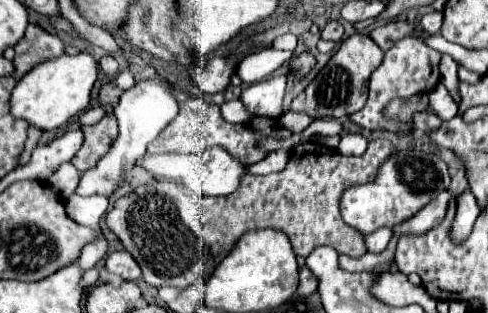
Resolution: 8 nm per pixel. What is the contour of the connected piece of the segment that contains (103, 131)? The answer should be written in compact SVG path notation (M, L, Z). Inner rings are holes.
M105 115L97 125L91 125L89 129L83 129L85 143L73 157L73 165L79 171L93 169L97 161L109 151L113 137L117 137L117 119L113 115Z

